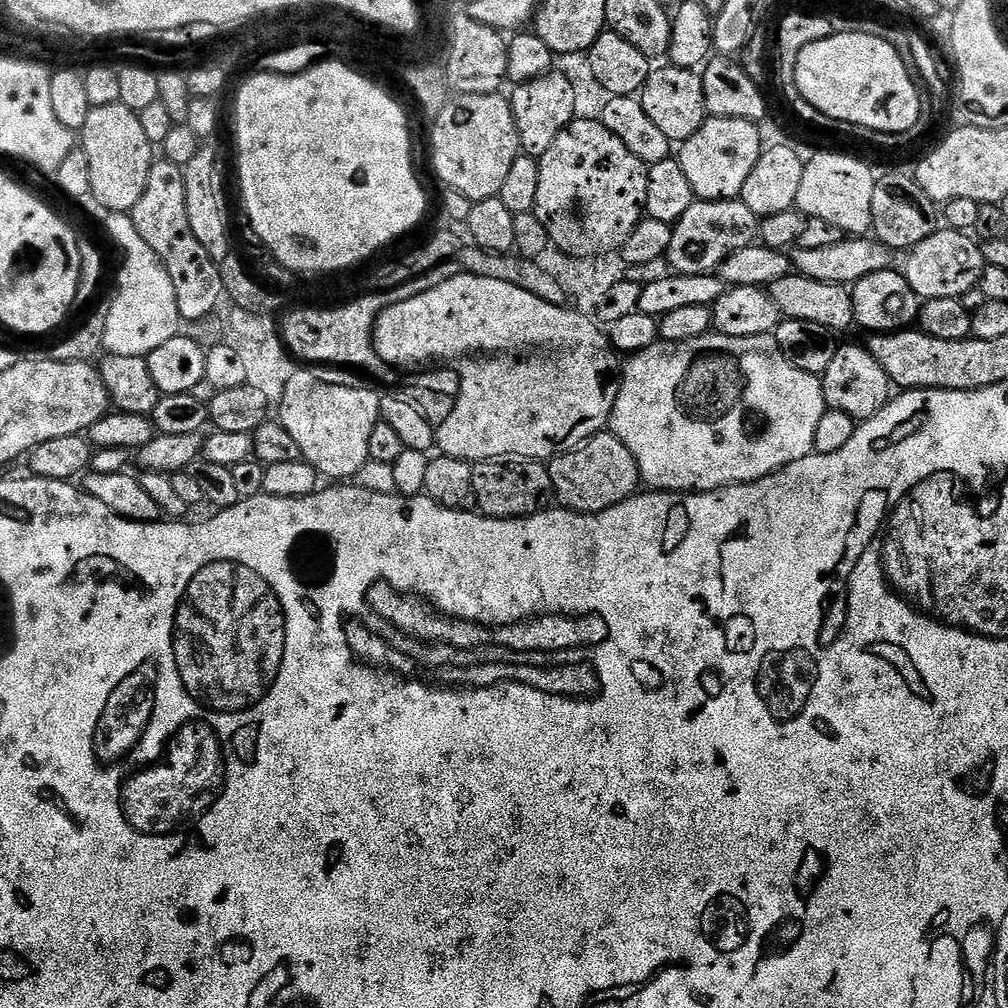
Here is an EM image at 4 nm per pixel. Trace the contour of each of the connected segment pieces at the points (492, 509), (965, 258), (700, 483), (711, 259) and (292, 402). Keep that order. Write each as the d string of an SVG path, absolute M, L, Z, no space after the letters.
M486 460L473 463L472 473L472 500L475 507L483 515L492 516L495 520L521 520L523 516L545 511L553 503L554 493L548 464L539 460Z
M947 226L932 232L930 238L918 242L907 253L902 265L906 282L910 282L910 290L919 296L921 301L934 298L967 297L967 292L983 278L986 273L983 247L969 233L955 232Z
M709 334L685 344L658 342L646 350L631 353L622 364L620 389L614 402L610 431L613 436L618 437L622 446L626 446L626 450L630 450L630 454L634 454L634 462L638 462L641 481L649 489L658 492L713 492L719 488L728 488L731 484L752 484L790 466L790 462L798 462L813 455L814 433L818 430L818 421L821 420L825 410L824 385L821 377L806 374L806 370L798 370L798 366L794 366L786 358L786 354L782 354L775 335L730 338Z
M697 198L682 214L682 218L674 225L670 238L670 250L668 251L667 263L672 263L671 271L681 276L706 276L715 273L734 250L742 250L747 244L753 243L758 236L758 217L750 206L746 206L739 198L734 200L701 200Z
M297 370L294 378L290 378L286 386L286 394L282 394L282 402L278 406L278 422L298 442L301 457L310 466L314 466L321 477L332 482L348 482L356 478L362 468L370 459L370 434L376 424L381 423L380 398L381 393L372 388L355 388L352 384L335 384L324 376L319 376L319 371L304 372Z

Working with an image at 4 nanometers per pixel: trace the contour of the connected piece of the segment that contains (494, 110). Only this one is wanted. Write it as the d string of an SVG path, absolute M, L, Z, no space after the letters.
M495 92L457 95L431 125L432 168L437 178L473 202L499 196L506 173L522 152L511 103L502 97Z

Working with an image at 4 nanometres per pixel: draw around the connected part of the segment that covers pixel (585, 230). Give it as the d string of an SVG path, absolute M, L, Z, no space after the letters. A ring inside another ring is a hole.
M577 118L565 126L562 134L554 138L554 146L539 157L538 198L534 209L536 217L546 226L551 247L568 256L593 260L607 252L620 249L634 234L634 226L645 219L646 213L646 182L648 181L649 165L642 163L637 156L630 154L626 146L599 119L583 120Z

